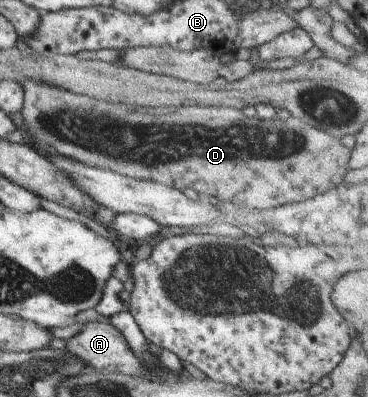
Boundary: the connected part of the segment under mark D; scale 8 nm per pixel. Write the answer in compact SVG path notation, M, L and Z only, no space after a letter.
M26 80L20 84L22 86L22 94L24 94L24 102L22 102L22 122L26 126L26 130L30 132L30 136L34 136L34 140L38 140L44 146L56 148L58 154L70 156L94 168L103 168L116 174L127 176L136 180L152 181L158 184L167 184L174 189L182 190L182 188L190 188L194 190L200 198L212 199L215 202L231 202L246 204L256 211L270 210L271 208L282 207L283 204L299 203L313 196L322 194L331 188L340 185L346 171L348 169L349 145L347 141L341 141L332 137L323 130L314 128L299 118L291 116L283 121L278 117L272 120L248 119L242 114L241 109L233 109L230 107L222 107L215 105L202 105L200 102L192 106L179 106L176 108L168 108L168 106L152 106L142 107L133 104L109 103L108 100L93 99L88 95L77 95L61 88L54 88L52 85L38 84L32 80Z

